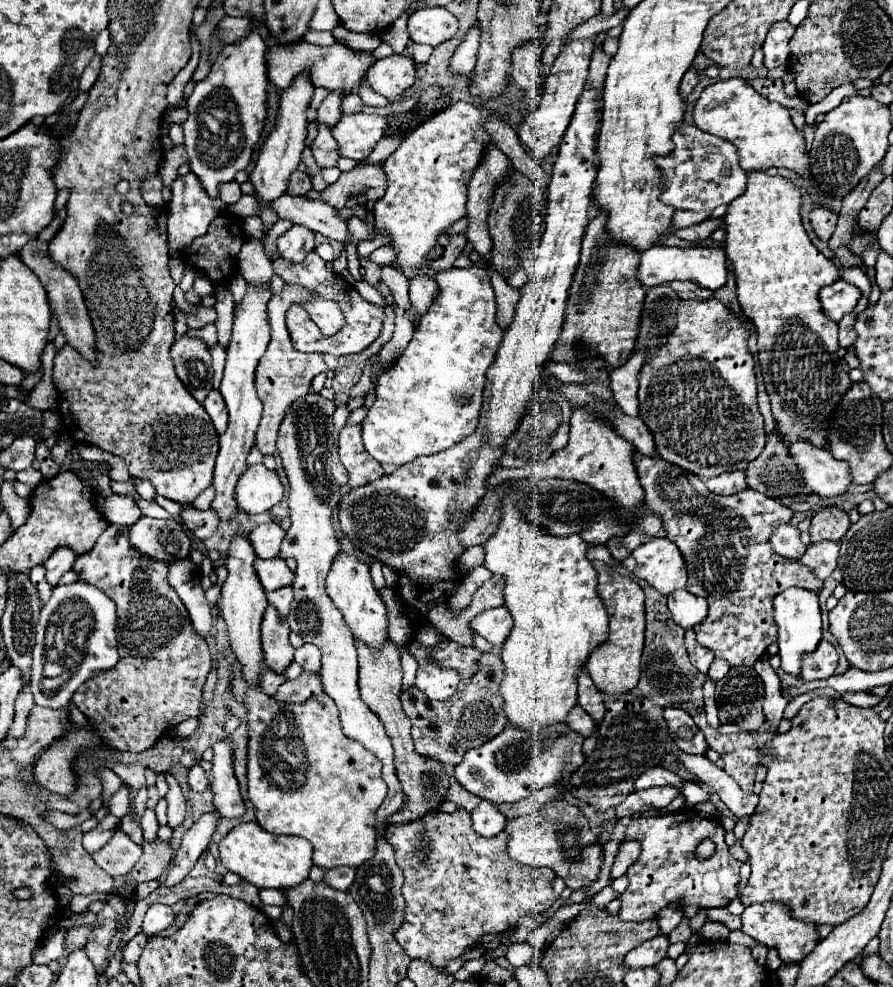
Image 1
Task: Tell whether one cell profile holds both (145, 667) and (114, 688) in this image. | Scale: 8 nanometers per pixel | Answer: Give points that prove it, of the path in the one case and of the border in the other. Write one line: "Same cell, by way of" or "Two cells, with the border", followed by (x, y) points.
Same cell, by way of (130, 683)

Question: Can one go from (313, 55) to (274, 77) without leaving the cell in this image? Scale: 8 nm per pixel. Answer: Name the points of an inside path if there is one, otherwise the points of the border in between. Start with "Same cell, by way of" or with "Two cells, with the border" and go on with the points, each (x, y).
Same cell, by way of (292, 58)

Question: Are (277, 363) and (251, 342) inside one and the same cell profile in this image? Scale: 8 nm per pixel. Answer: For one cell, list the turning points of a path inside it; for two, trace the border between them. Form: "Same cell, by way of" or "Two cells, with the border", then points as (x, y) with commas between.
Two cells, with the border (257, 440), (257, 430), (262, 418), (263, 405), (256, 393), (254, 383), (255, 370), (271, 341), (267, 308), (273, 296)

